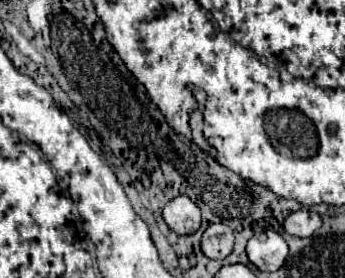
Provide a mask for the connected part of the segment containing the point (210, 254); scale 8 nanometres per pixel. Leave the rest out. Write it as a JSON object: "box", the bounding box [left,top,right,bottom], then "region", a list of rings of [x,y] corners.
{"box":[201,224,233,260],"region":[[[209,224],[201,238],[201,250],[211,260],[223,260],[233,252],[233,230],[225,224]]]}

